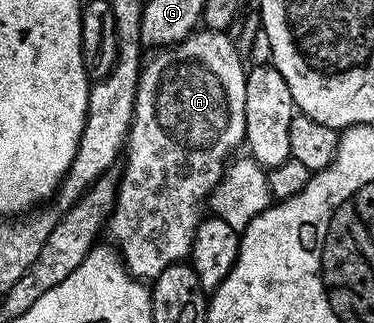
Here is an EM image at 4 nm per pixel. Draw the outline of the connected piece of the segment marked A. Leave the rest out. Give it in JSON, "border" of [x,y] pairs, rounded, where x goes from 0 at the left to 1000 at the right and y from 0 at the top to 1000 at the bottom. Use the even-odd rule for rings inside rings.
{"border":[[[529,90],[516,99],[513,108],[500,111],[497,121],[489,124],[487,133],[471,133],[465,146],[436,146],[406,161],[409,170],[385,186],[377,201],[374,232],[369,238],[366,257],[366,297],[358,307],[358,344],[356,344],[356,368],[350,375],[350,387],[342,406],[340,427],[340,464],[332,471],[329,498],[334,492],[334,548],[329,536],[332,560],[316,563],[313,570],[313,625],[302,638],[299,666],[291,669],[286,687],[286,724],[291,721],[294,734],[305,740],[313,755],[307,755],[310,774],[318,780],[326,805],[329,824],[337,839],[345,842],[348,851],[356,854],[358,864],[372,864],[380,870],[406,870],[425,858],[425,845],[436,845],[436,833],[447,833],[457,824],[460,814],[481,814],[487,805],[497,799],[516,774],[516,737],[521,734],[521,709],[527,706],[527,693],[537,687],[543,675],[543,656],[537,656],[537,641],[543,653],[543,632],[556,619],[559,604],[575,585],[575,573],[588,560],[594,542],[602,539],[602,523],[607,508],[615,502],[618,483],[636,464],[631,461],[644,446],[652,446],[655,437],[655,238],[660,229],[658,198],[644,198],[644,186],[650,186],[650,170],[634,155],[634,136],[626,130],[620,118],[612,115],[602,96],[564,96],[556,90]]]}

